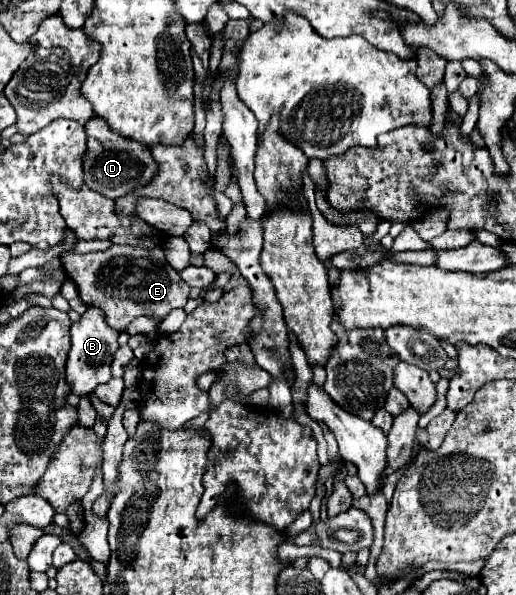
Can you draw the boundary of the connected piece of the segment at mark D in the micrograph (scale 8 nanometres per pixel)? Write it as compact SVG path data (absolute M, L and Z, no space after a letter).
M98 116L90 118L90 122L86 124L86 134L88 134L88 154L84 158L84 184L90 190L96 190L108 198L120 198L122 194L134 190L134 186L148 184L158 174L150 148L130 138L122 138L120 134L114 134L102 118Z

